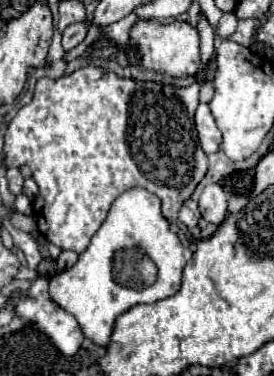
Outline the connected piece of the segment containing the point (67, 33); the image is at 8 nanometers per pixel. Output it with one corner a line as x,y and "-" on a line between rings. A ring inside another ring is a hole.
73,23
63,31
63,49
69,51
77,47
87,35
87,23

